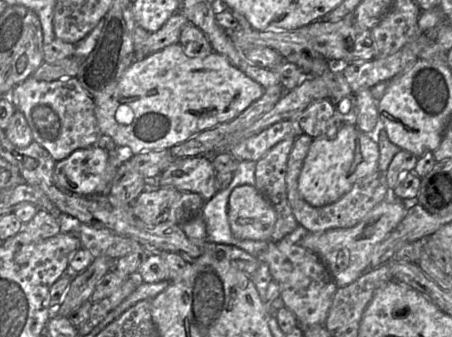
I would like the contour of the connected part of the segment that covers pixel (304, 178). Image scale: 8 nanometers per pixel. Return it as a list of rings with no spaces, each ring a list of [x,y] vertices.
[[[345,125],[332,137],[315,138],[304,159],[298,178],[301,197],[313,207],[337,202],[359,180],[379,171],[379,146],[374,136],[362,133],[355,125]]]

